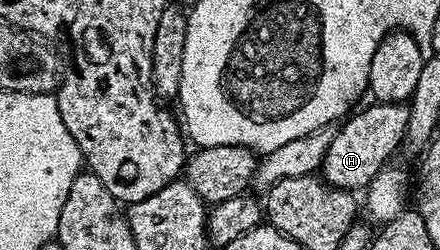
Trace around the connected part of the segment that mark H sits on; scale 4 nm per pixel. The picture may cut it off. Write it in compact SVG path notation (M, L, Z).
M372 101L369 104L369 107L362 108L357 115L349 114L339 124L340 131L338 127L324 154L322 164L324 182L340 187L343 191L355 192L356 187L367 188L372 178L382 168L382 164L389 160L388 154L406 139L409 108L404 103Z

